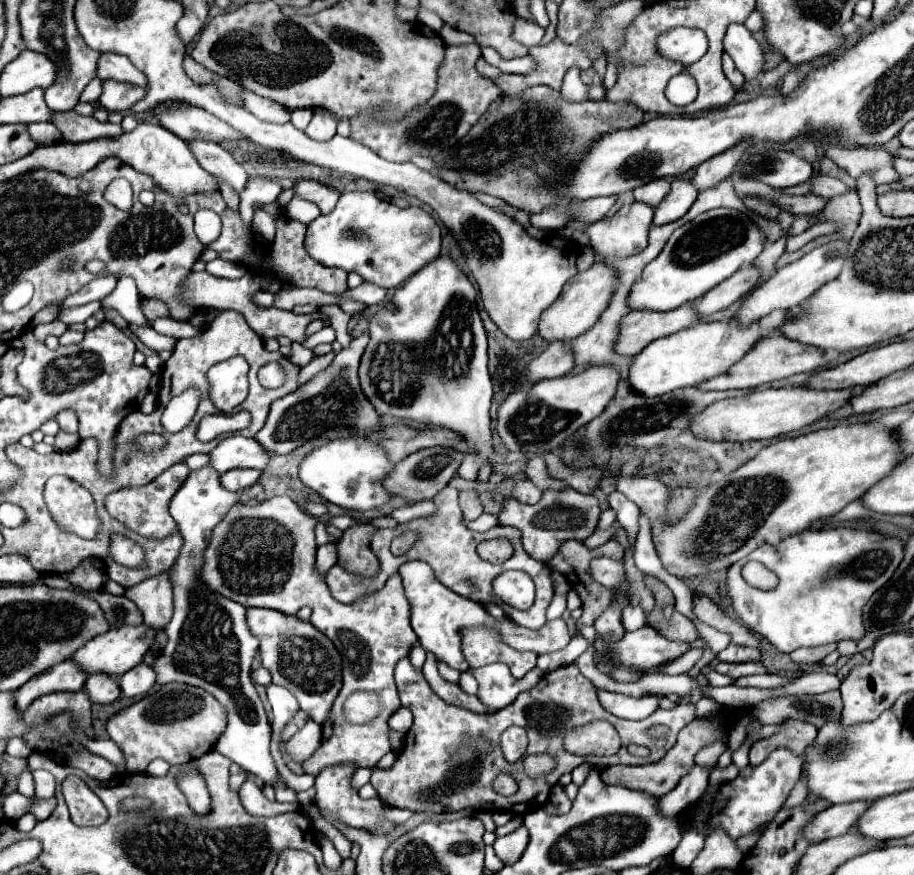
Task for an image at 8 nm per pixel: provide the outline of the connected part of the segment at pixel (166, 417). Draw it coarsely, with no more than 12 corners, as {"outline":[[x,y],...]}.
{"outline":[[185,389],[163,411],[163,427],[177,433],[195,415],[201,393]]}

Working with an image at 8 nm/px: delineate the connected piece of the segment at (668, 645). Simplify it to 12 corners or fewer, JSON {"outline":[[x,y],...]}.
{"outline":[[653,627],[617,643],[595,641],[594,661],[609,676],[619,666],[655,667],[689,649]]}

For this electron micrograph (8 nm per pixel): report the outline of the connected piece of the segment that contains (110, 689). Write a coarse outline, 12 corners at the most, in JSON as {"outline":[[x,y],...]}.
{"outline":[[89,675],[83,689],[91,703],[121,697],[117,677]]}

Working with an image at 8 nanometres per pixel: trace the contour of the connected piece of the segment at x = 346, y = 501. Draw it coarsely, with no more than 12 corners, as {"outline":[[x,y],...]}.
{"outline":[[367,437],[329,441],[299,477],[353,511],[393,499],[381,485],[393,465]]}

